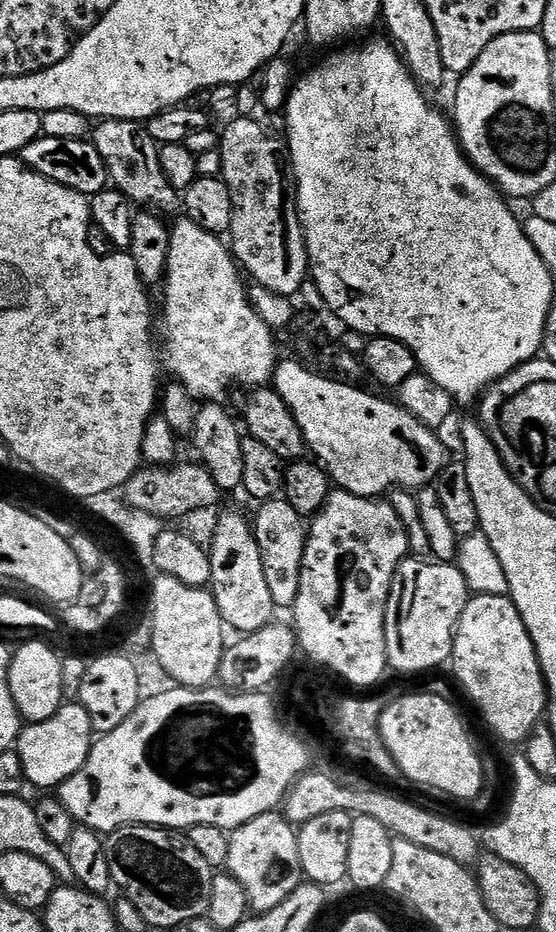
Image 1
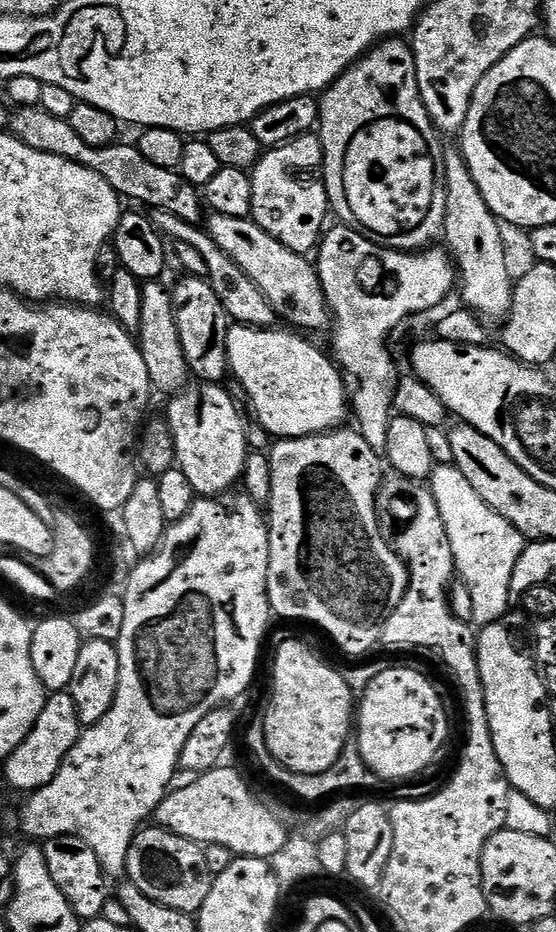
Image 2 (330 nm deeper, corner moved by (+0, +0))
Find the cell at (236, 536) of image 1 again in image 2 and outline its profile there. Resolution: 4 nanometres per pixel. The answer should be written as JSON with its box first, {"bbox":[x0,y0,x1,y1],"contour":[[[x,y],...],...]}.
{"bbox":[166,382,250,498],"contour":[[[192,382],[181,392],[175,393],[169,400],[172,401],[168,404],[166,421],[172,432],[173,444],[176,447],[175,459],[178,461],[182,474],[186,474],[186,478],[190,478],[190,486],[194,486],[197,497],[216,498],[235,489],[232,487],[235,484],[237,487],[241,483],[250,449],[246,420],[240,417],[240,412],[236,409],[231,394],[220,384]]]}

